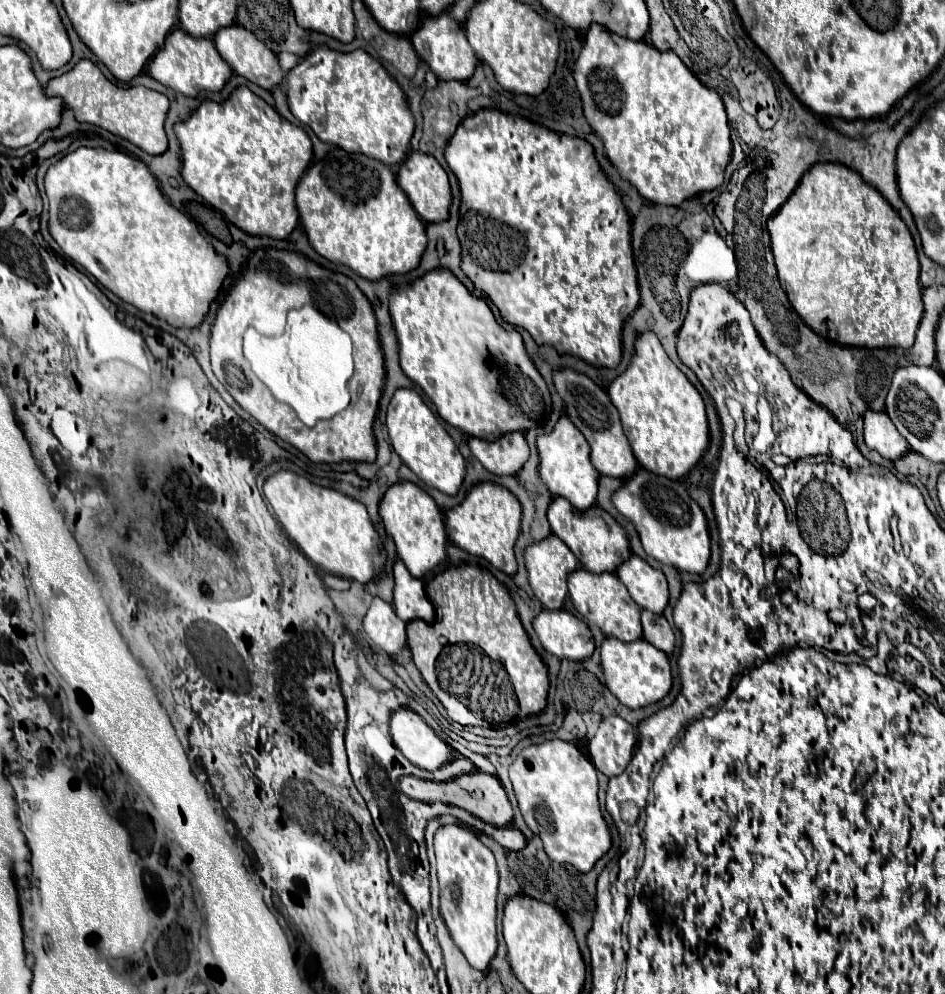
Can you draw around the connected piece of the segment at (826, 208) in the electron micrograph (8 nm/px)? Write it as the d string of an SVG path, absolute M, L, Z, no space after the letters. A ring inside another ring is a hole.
M825 162L825 164L815 164L801 180L801 184L795 188L791 198L781 206L781 210L769 220L769 232L771 232L771 248L777 264L777 274L779 282L795 308L795 312L803 318L803 322L813 330L821 330L821 336L833 338L835 344L841 346L857 346L857 348L911 348L915 342L915 332L923 316L923 300L921 300L921 286L919 286L919 260L917 260L917 250L915 242L911 238L911 232L903 218L899 216L897 210L891 208L891 204L881 196L879 190L873 186L865 184L861 176L855 170L849 170L847 166Z

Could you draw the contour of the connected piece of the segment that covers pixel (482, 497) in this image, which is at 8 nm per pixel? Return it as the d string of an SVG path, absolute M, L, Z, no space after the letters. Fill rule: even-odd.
M493 482L475 484L467 494L467 498L447 512L445 528L449 540L461 550L485 558L489 564L493 564L497 570L509 576L517 572L517 560L513 548L521 534L521 504L515 498L515 494L509 492L505 486Z

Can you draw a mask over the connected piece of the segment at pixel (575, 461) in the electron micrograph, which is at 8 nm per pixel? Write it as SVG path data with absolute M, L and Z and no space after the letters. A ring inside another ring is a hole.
M561 416L553 432L537 438L537 448L541 456L539 474L541 474L541 480L547 484L549 492L553 496L567 498L577 510L591 508L597 498L599 472L593 468L589 460L589 444L585 436L577 430L577 426L567 416Z

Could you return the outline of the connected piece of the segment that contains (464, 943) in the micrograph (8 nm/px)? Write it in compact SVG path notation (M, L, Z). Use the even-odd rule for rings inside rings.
M459 824L443 826L437 830L435 856L443 920L451 932L453 942L459 946L467 962L475 970L485 970L497 952L495 898L499 886L499 872L495 856L485 844L481 844L475 832Z

